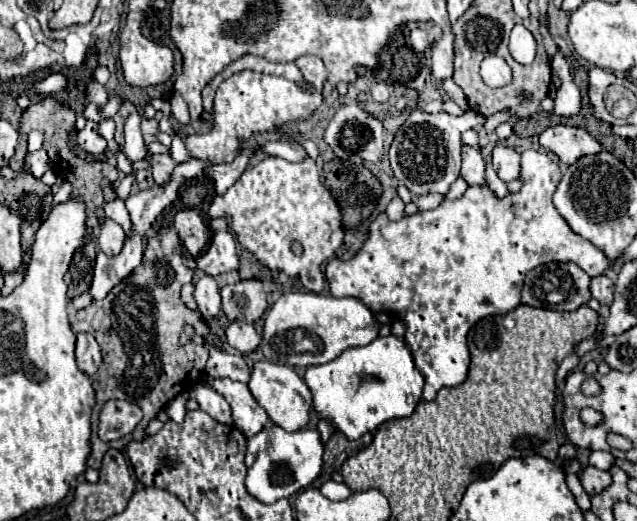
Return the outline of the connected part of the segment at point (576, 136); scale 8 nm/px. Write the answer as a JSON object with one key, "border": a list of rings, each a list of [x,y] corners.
{"border":[[[556,125],[546,129],[544,133],[540,133],[538,143],[546,151],[552,151],[566,165],[572,165],[576,159],[580,159],[580,155],[602,151],[600,143],[586,129],[566,127],[566,125]]]}

